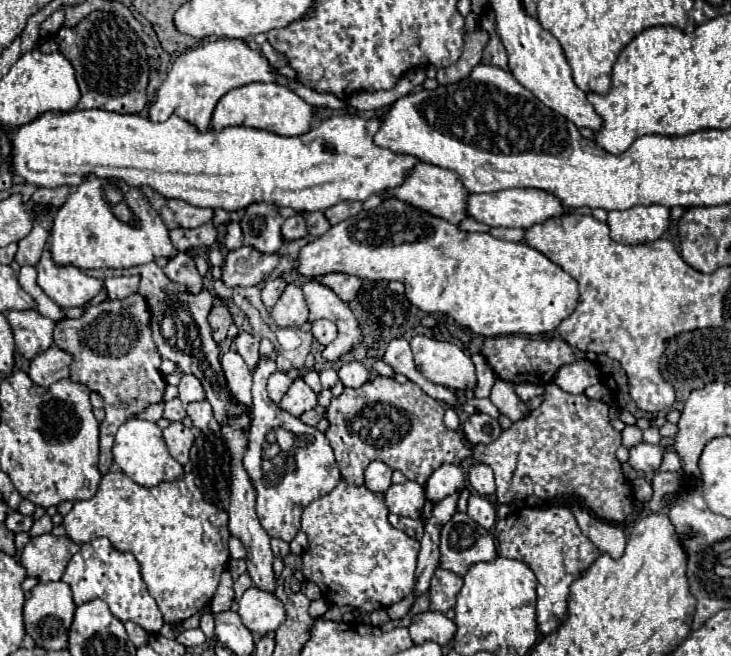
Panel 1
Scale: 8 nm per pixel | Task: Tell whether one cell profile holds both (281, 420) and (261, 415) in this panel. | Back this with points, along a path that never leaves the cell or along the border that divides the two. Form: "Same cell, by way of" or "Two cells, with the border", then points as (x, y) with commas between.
Same cell, by way of (273, 423), (269, 416)

